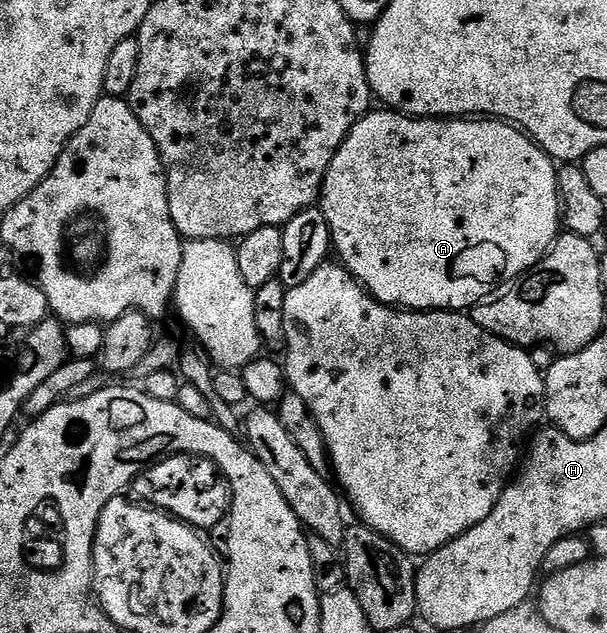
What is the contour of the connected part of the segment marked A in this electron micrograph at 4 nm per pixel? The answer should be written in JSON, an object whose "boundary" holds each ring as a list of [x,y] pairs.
{"boundary":[[[380,108],[380,111],[369,112],[363,118],[358,120],[358,124],[354,124],[352,131],[346,136],[346,140],[342,144],[342,148],[338,148],[338,152],[334,156],[334,160],[330,160],[330,168],[326,172],[326,180],[324,186],[320,189],[318,199],[318,209],[326,216],[326,220],[330,224],[330,232],[332,233],[332,250],[341,266],[347,268],[352,275],[360,281],[360,285],[368,291],[372,297],[377,298],[382,304],[387,306],[395,306],[402,310],[454,310],[457,312],[471,311],[473,306],[479,302],[485,301],[497,293],[501,288],[507,287],[509,284],[517,281],[521,276],[534,269],[543,258],[548,255],[548,251],[552,249],[557,238],[562,233],[562,215],[560,213],[560,197],[558,196],[558,184],[556,183],[556,175],[558,166],[543,148],[536,145],[523,130],[503,121],[503,120],[469,120],[468,118],[413,118],[407,114],[393,112],[387,108]]]}

